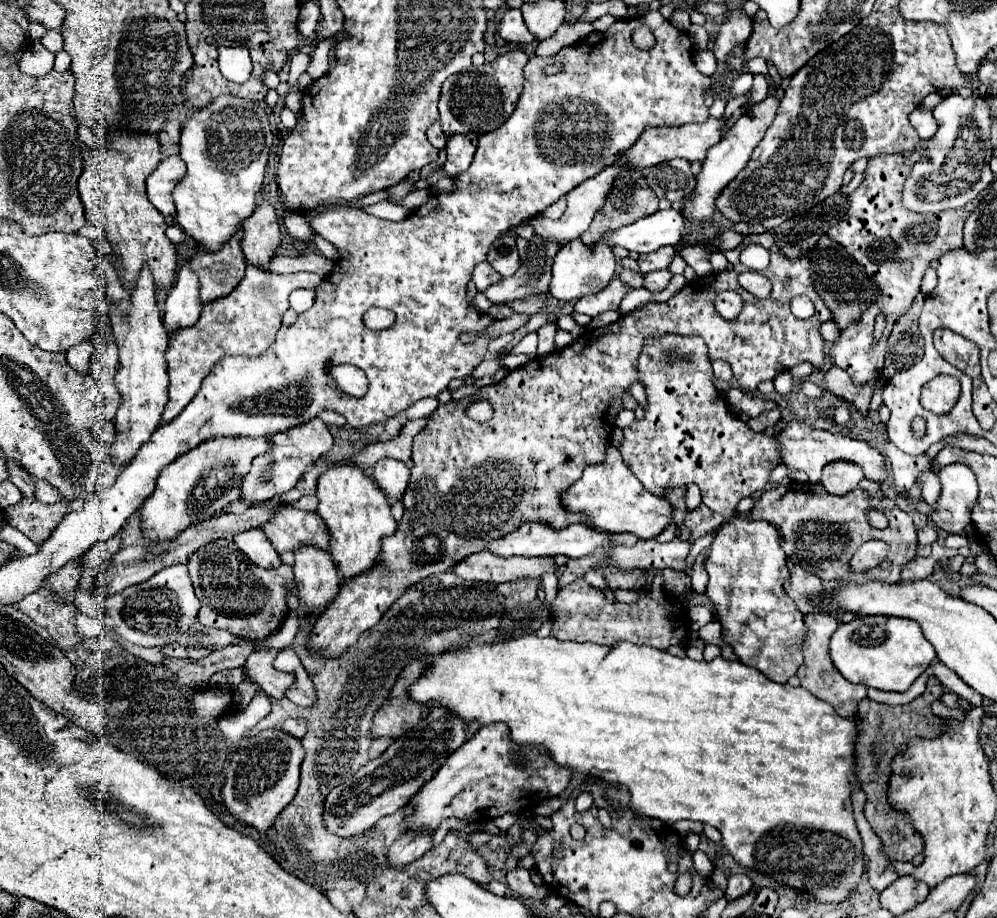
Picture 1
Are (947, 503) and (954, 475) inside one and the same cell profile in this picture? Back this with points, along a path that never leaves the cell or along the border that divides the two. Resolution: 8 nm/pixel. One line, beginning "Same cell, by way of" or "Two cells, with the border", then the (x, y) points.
Same cell, by way of (948, 489)

